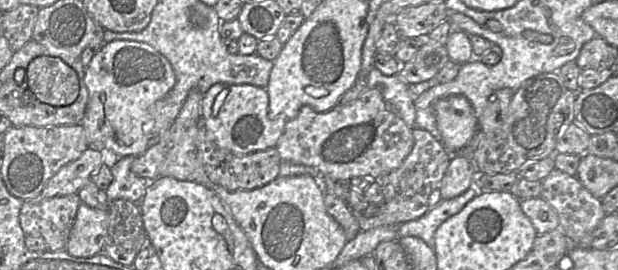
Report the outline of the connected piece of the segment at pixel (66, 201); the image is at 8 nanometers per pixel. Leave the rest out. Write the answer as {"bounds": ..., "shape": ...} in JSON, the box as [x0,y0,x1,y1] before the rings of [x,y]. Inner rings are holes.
{"bounds":[19,193,80,250],"shape":[[[77,193],[26,200],[19,215],[21,228],[25,235],[44,238],[49,250],[66,249],[80,204]]]}

